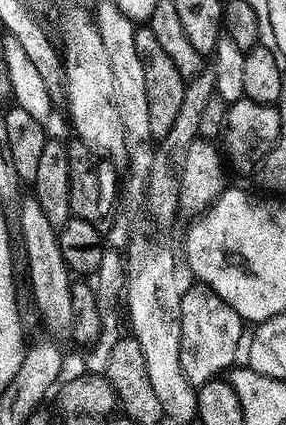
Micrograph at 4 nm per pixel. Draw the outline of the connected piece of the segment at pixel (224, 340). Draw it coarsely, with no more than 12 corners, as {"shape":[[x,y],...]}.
{"shape":[[211,287],[180,301],[180,365],[195,389],[235,366],[244,321]]}

